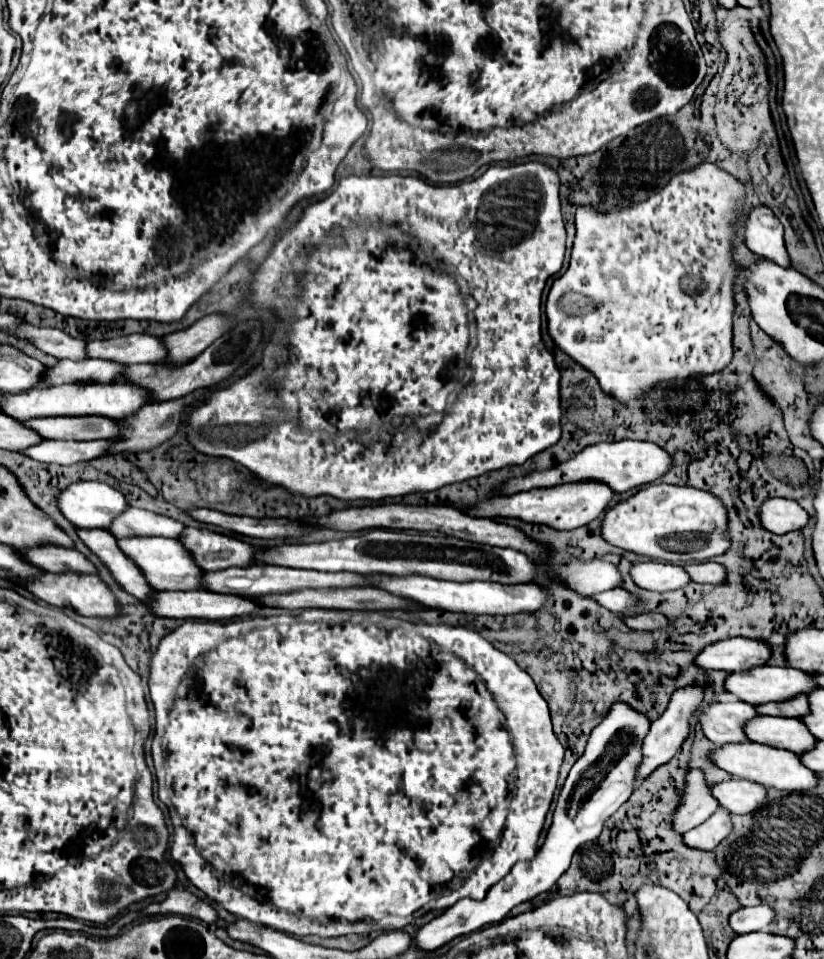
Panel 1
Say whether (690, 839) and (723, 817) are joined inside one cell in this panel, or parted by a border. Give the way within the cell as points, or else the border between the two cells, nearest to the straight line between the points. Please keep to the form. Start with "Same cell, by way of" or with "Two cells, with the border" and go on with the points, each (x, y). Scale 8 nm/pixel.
Same cell, by way of (707, 834)

